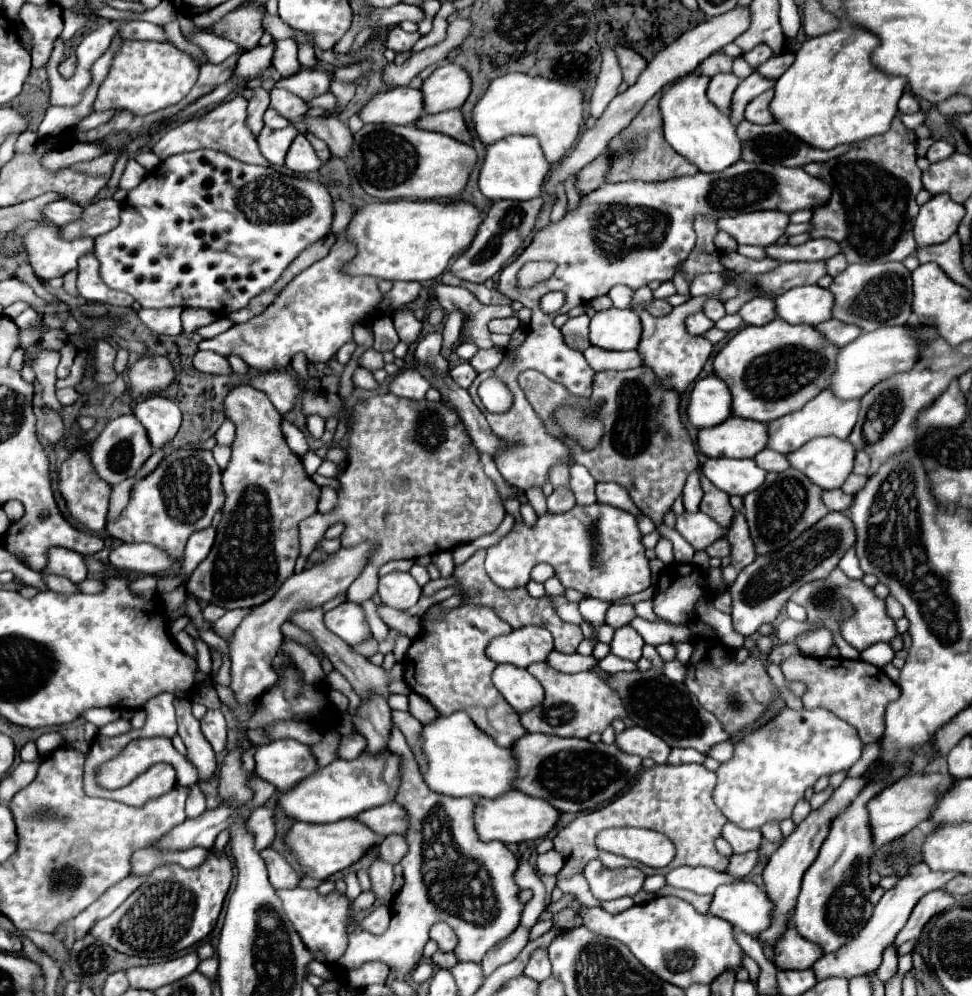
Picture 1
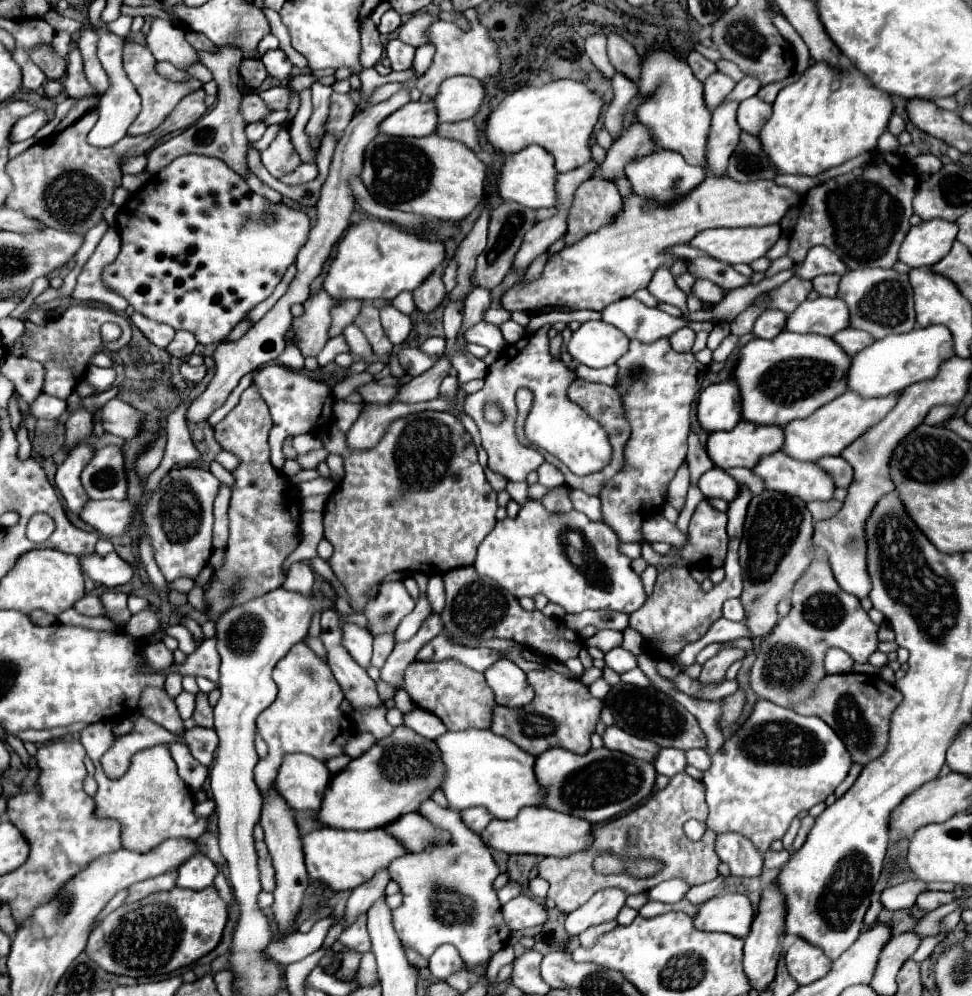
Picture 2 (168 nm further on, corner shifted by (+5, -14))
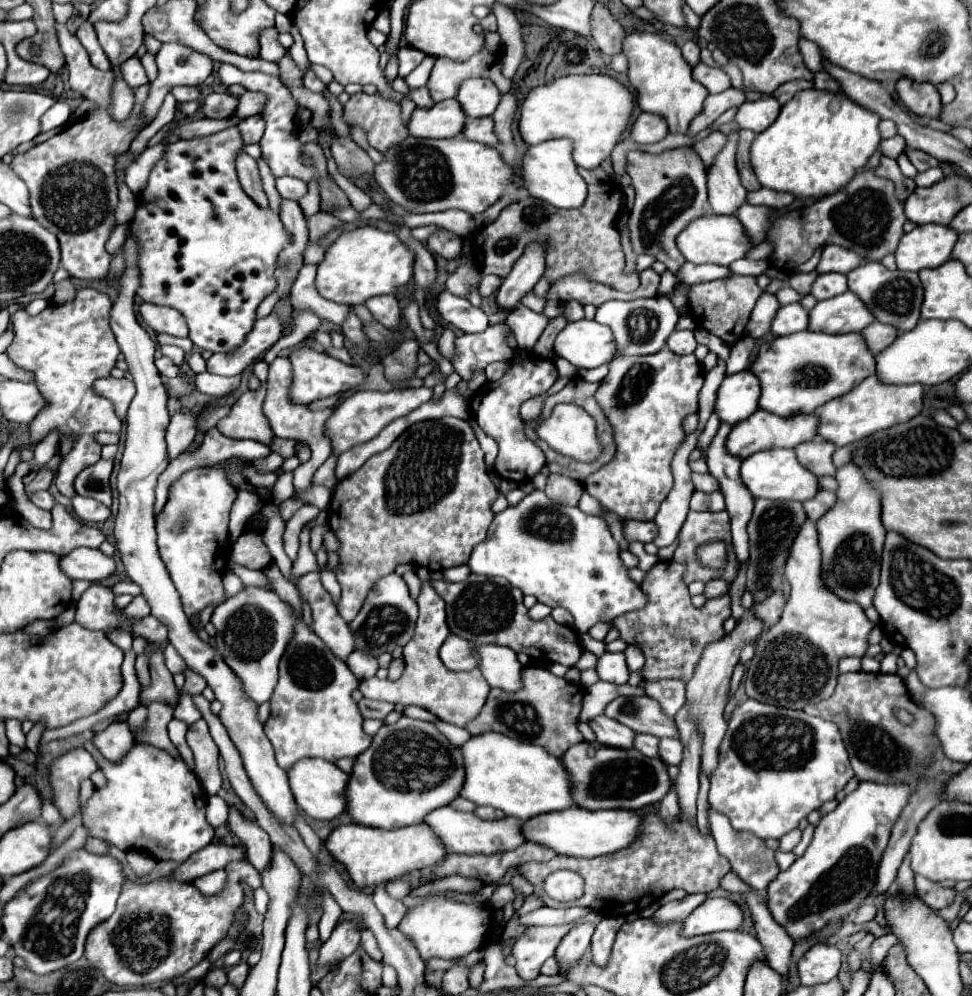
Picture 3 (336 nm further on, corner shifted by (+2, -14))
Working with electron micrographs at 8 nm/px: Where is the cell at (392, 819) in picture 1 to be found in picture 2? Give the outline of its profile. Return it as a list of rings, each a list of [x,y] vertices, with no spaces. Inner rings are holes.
[[[411,812],[395,820],[385,828],[397,840],[401,840],[409,852],[423,852],[427,846],[445,846],[451,842],[451,834],[433,826],[423,814]]]

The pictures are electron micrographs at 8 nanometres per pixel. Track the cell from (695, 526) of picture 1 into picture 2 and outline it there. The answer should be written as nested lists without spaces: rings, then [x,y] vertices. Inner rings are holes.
[[[663,514],[649,516],[641,526],[641,534],[643,534],[643,540],[649,544],[667,542],[671,546],[681,548],[687,542],[687,534],[681,534],[675,524],[671,524],[669,520],[663,518]]]

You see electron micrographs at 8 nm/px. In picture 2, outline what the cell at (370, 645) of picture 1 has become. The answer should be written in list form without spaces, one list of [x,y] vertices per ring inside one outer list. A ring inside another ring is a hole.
[[[381,634],[373,640],[373,658],[371,658],[371,666],[375,668],[381,668],[387,660],[387,656],[391,654],[395,646],[395,640],[393,640],[393,634]]]

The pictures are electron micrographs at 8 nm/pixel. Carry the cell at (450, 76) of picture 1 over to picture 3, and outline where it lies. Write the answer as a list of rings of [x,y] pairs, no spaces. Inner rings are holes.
[[[468,78],[460,84],[456,100],[468,118],[492,116],[500,102],[500,92],[492,80]]]

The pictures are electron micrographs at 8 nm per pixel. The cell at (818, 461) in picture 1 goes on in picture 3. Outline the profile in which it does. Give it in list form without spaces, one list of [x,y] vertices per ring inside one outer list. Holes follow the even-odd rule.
[[[770,448],[752,454],[742,462],[740,476],[746,484],[746,488],[752,492],[754,498],[776,498],[776,500],[796,500],[796,502],[806,502],[808,498],[814,498],[816,492],[820,492],[818,478],[806,470],[794,450],[788,448]]]

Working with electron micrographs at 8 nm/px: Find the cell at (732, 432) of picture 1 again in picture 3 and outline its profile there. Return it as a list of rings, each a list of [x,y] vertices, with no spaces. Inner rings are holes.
[[[756,410],[750,418],[732,426],[732,430],[726,438],[726,450],[744,460],[744,458],[752,456],[754,452],[768,450],[768,448],[796,448],[802,442],[814,440],[816,426],[818,426],[818,420],[814,414],[796,414],[790,418],[782,418],[782,416],[770,414],[766,410]]]

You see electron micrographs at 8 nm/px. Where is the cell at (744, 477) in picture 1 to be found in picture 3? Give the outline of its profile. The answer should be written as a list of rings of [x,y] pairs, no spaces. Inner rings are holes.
[[[692,474],[692,482],[694,482],[694,490],[700,492],[720,490],[720,484],[716,482],[716,478],[712,478],[712,474]]]

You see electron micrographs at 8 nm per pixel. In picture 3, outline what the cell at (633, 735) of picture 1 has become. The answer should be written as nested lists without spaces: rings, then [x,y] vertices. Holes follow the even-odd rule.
[[[598,716],[596,720],[590,722],[590,728],[596,732],[596,740],[604,746],[612,746],[612,748],[632,748],[634,742],[634,732],[628,730],[628,726],[606,718],[606,716]]]

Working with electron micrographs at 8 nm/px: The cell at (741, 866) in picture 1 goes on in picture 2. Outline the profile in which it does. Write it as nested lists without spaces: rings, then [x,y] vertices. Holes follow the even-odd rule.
[[[719,876],[719,878],[715,878],[713,882],[705,882],[705,884],[699,884],[699,886],[693,886],[687,894],[685,894],[685,900],[689,900],[691,904],[703,904],[703,902],[707,902],[709,898],[713,898],[713,896],[717,896],[719,892],[723,892],[725,890],[725,886],[723,886],[723,876]]]

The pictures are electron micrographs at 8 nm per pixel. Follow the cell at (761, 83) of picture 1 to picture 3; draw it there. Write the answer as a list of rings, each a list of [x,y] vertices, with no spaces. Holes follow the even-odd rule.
[[[738,130],[726,136],[726,146],[716,154],[714,162],[708,168],[708,202],[712,214],[730,216],[746,202],[746,190],[740,184],[736,170],[736,148],[738,148]]]

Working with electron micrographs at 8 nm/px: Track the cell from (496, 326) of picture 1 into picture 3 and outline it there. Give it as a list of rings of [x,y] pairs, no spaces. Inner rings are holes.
[[[448,290],[438,296],[436,308],[444,322],[456,326],[466,334],[480,334],[488,328],[488,316],[480,308],[474,308],[468,300],[454,296]]]

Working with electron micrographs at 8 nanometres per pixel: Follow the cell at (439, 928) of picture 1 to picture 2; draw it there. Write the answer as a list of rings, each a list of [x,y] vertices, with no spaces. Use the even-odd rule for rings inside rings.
[[[439,946],[435,950],[435,954],[429,958],[429,970],[433,976],[437,976],[437,980],[447,980],[451,974],[465,970],[465,962],[459,956],[455,946]]]

